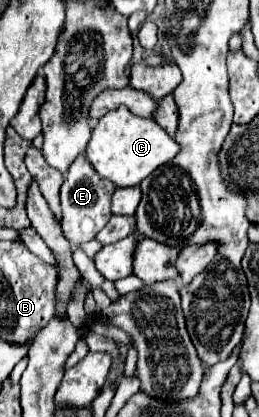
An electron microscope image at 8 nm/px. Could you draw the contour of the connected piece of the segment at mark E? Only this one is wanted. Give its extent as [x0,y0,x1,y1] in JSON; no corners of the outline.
[61,157,115,247]

